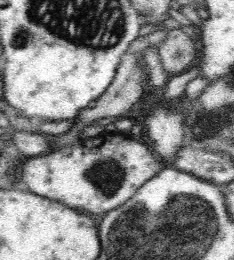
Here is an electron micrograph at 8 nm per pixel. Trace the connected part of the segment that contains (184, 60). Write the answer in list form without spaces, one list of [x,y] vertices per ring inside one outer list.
[[[182,29],[168,31],[166,38],[158,46],[158,56],[170,77],[185,72],[188,66],[196,62],[198,55],[198,48]]]

